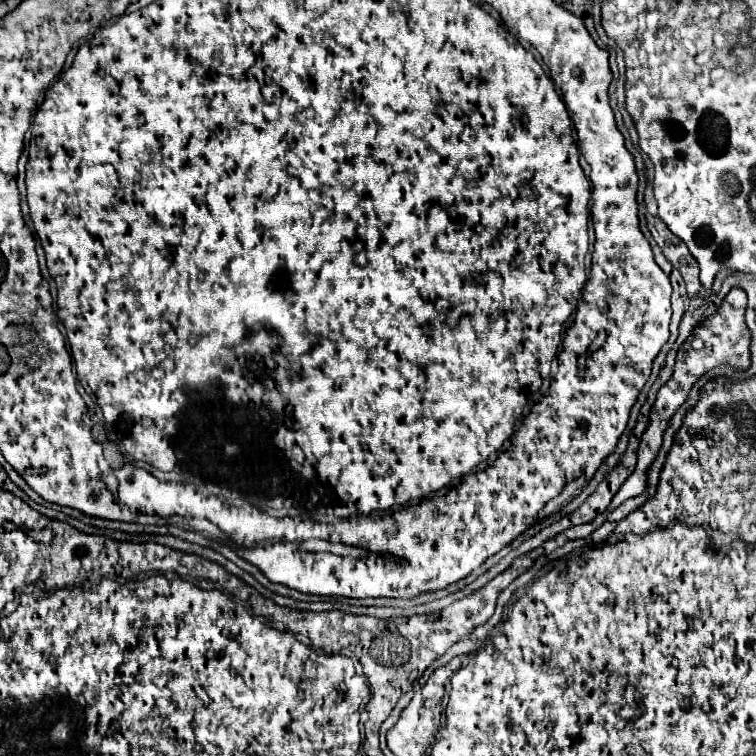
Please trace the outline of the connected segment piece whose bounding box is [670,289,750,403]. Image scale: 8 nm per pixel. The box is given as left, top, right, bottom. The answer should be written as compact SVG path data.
M732 289L726 295L722 307L714 315L710 315L704 325L696 327L694 337L686 339L686 343L680 347L674 375L670 379L676 379L672 387L680 387L680 391L684 391L684 403L688 401L692 385L710 369L720 365L732 365L734 371L746 371L750 367L750 329L744 323L744 309L746 309L746 293L742 289Z

